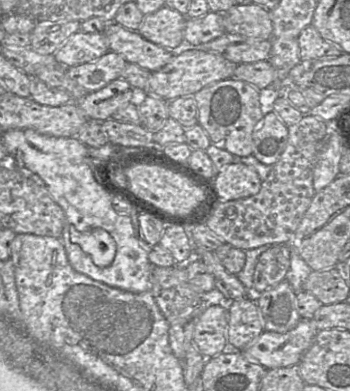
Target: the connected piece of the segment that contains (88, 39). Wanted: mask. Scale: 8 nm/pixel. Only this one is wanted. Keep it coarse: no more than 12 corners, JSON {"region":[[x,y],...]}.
{"region":[[78,31],[53,54],[65,68],[109,49],[105,33]]}

